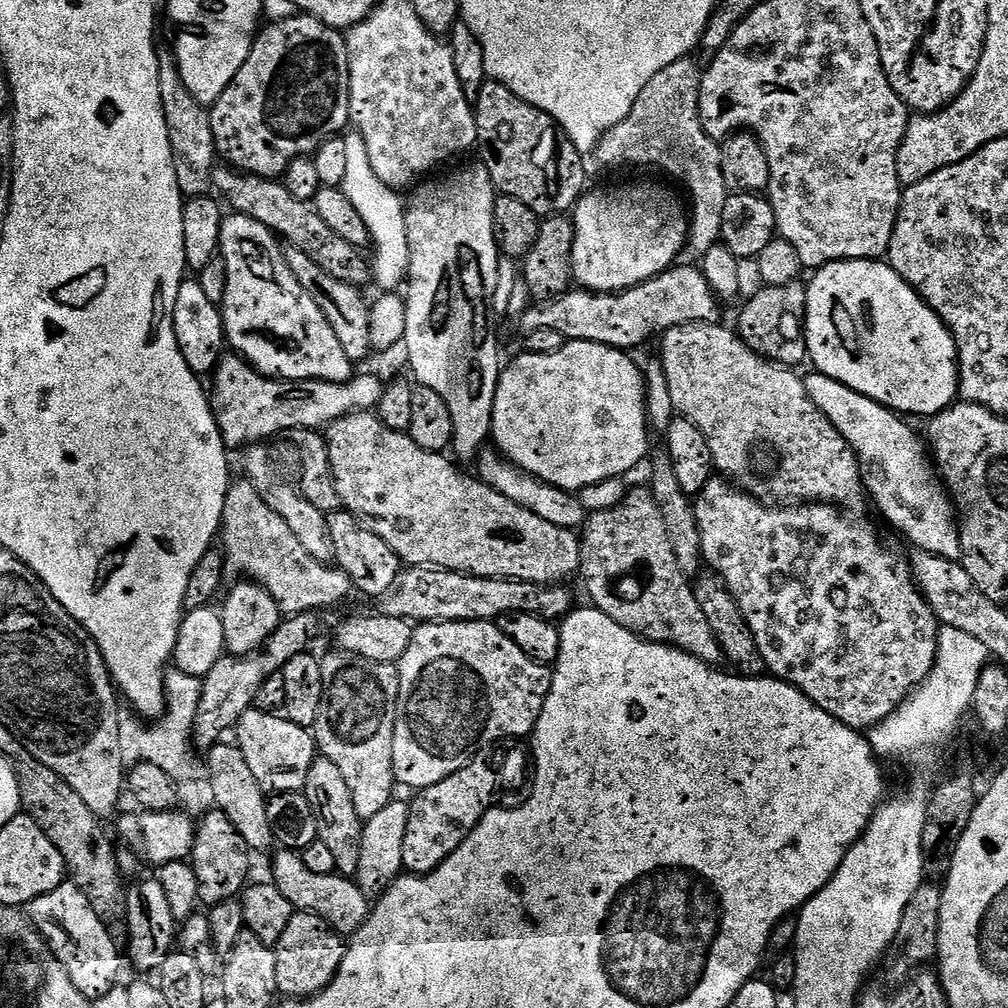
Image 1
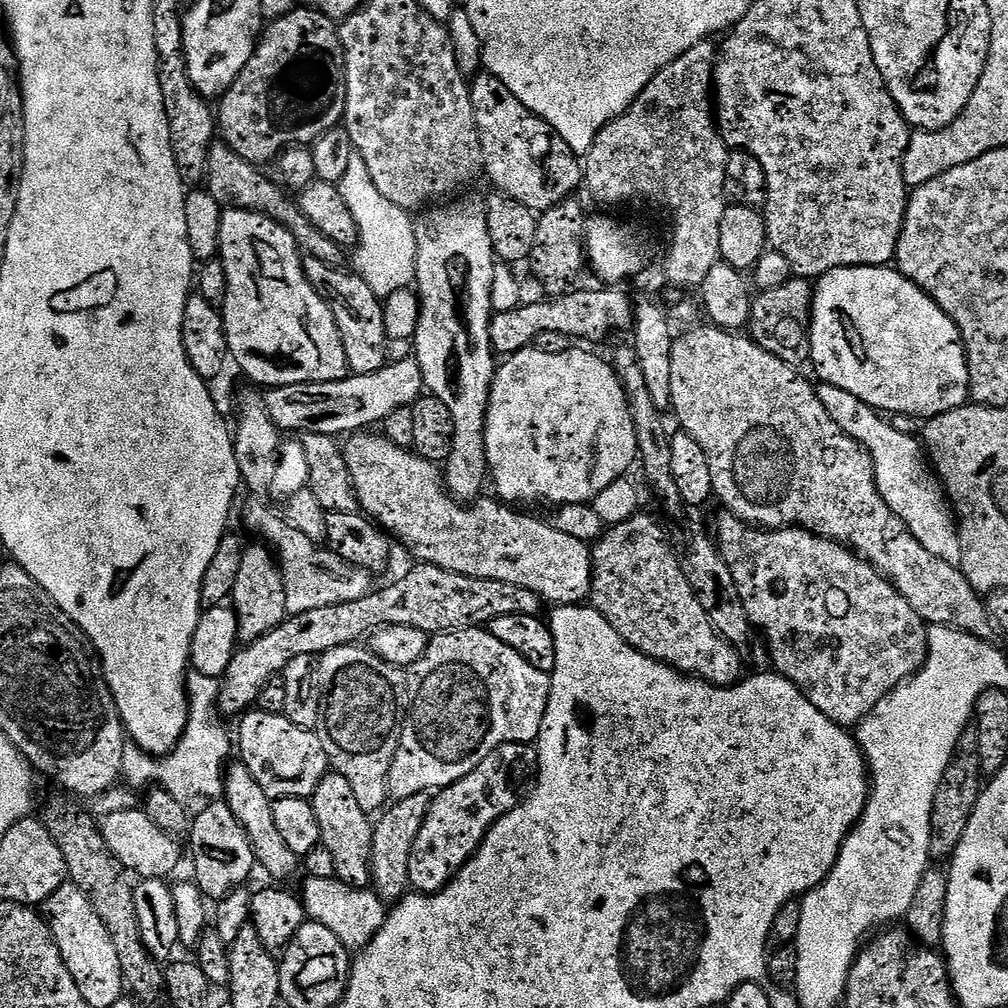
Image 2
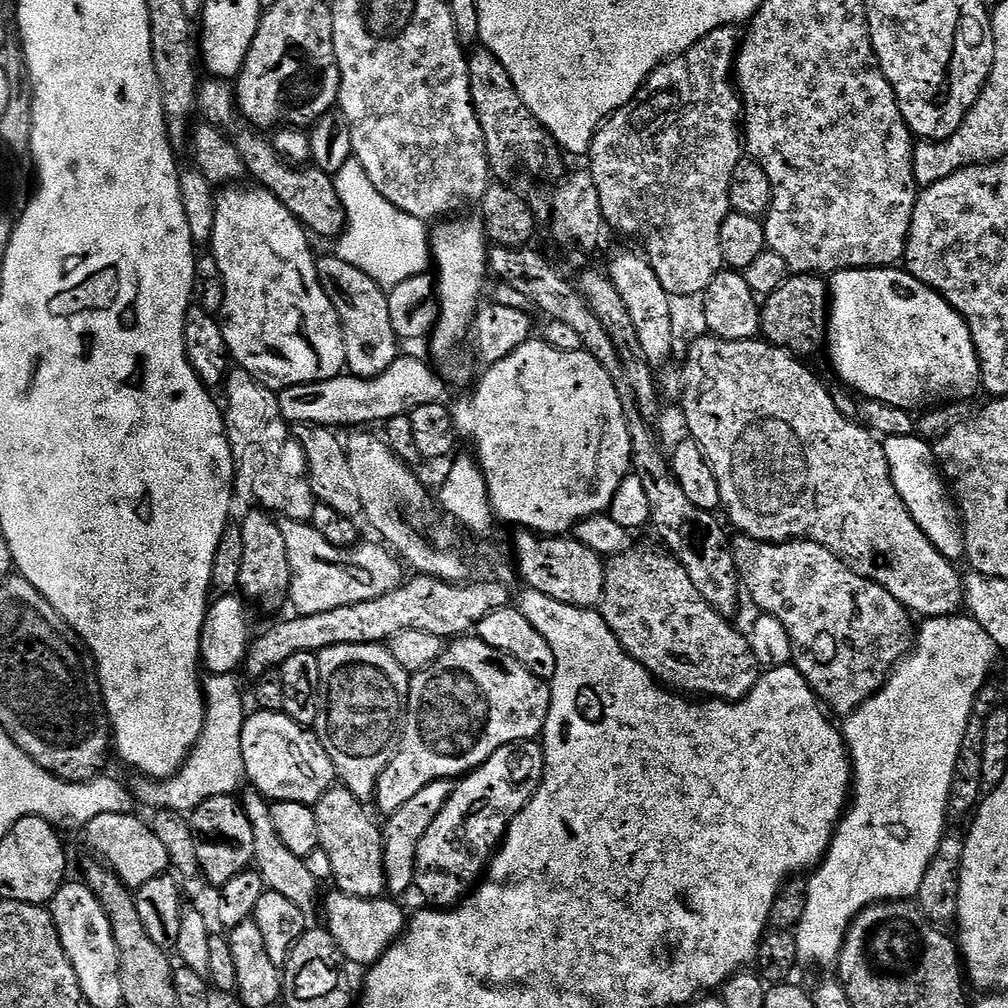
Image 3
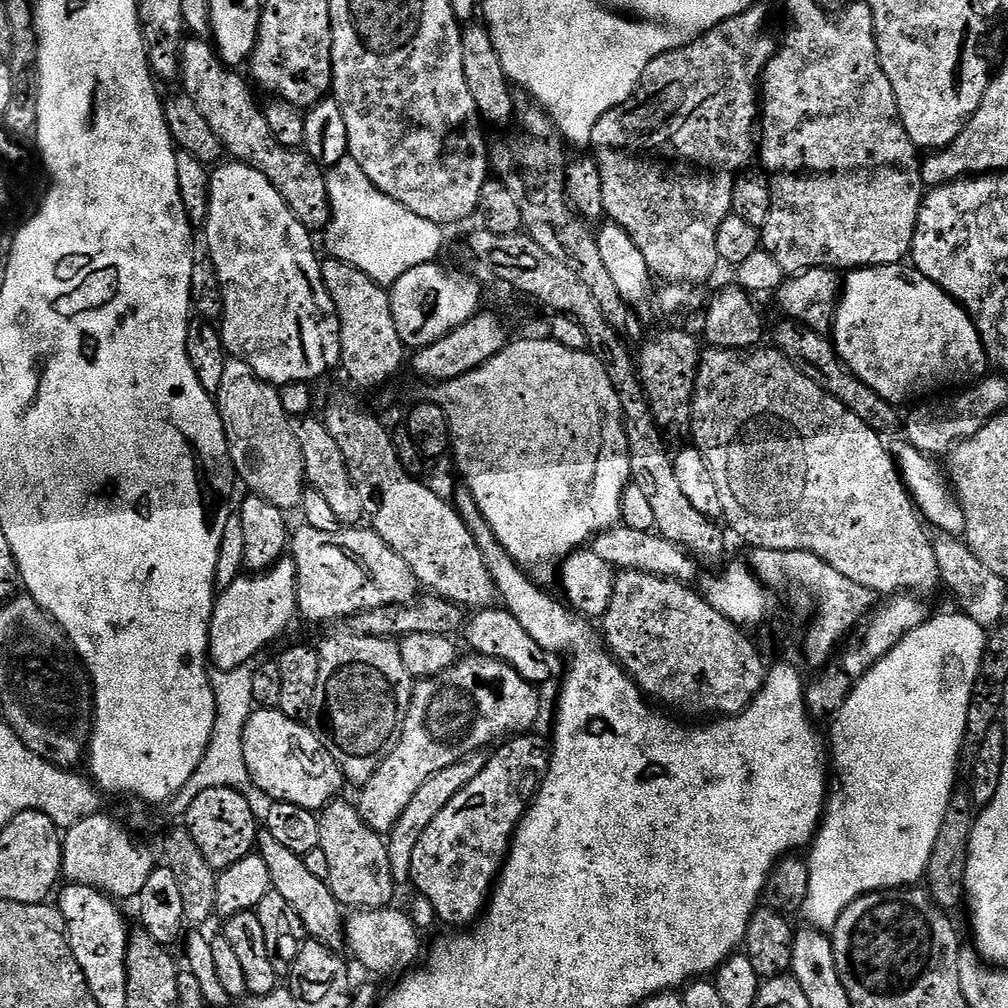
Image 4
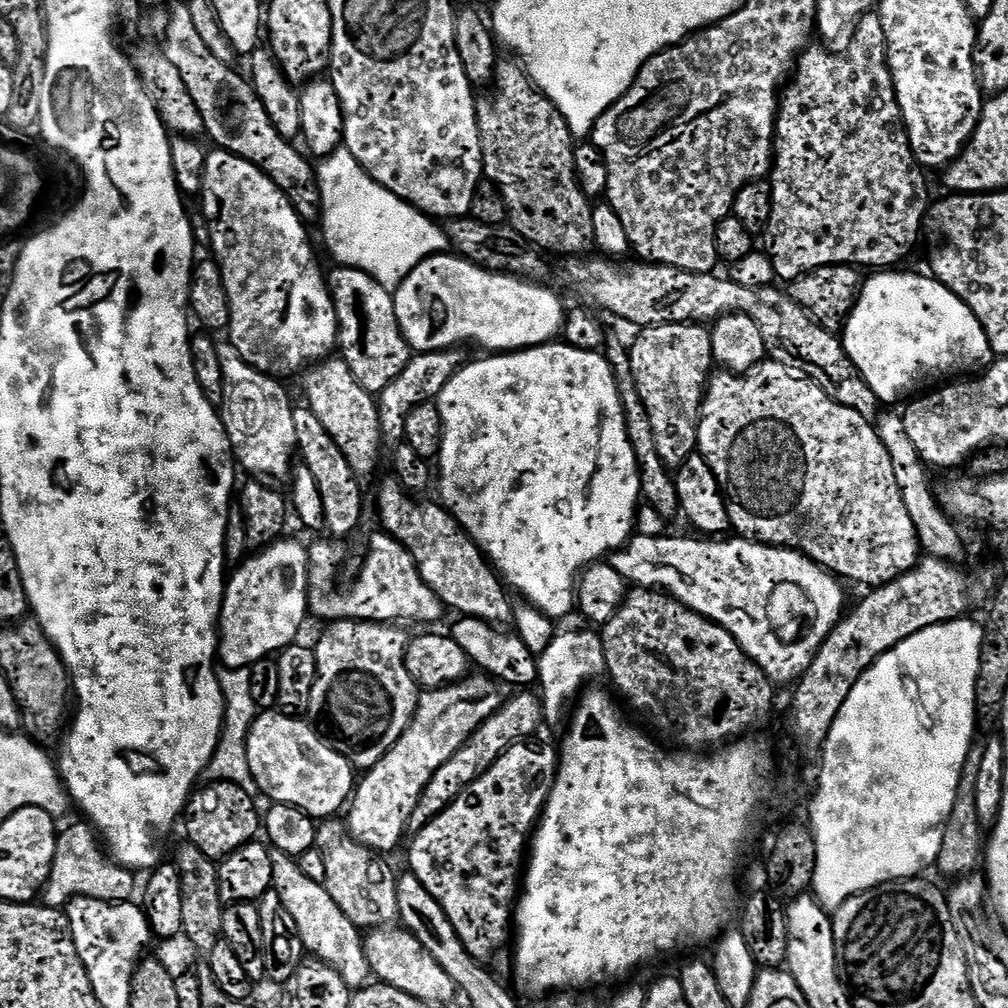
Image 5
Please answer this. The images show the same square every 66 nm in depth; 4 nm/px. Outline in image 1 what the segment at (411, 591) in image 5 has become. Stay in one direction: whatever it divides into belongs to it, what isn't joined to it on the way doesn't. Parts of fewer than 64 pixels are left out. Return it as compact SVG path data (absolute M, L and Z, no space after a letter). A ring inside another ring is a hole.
M247 478L228 485L222 540L223 536L225 573L229 577L236 576L232 578L247 578L261 584L274 598L281 613L288 616L315 613L315 608L336 604L353 591L352 580L346 573L306 554L306 546L298 542L294 530L286 526L284 519L265 502L260 491Z

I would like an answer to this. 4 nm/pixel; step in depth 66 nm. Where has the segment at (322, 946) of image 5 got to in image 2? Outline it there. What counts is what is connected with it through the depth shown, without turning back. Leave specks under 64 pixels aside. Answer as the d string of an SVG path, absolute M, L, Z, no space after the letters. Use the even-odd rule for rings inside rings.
M243 762L235 763L229 763L224 774L223 803L228 804L234 818L238 818L238 822L254 850L257 865L261 869L264 867L276 879L273 881L284 882L280 880L294 875L296 868L298 872L298 858L294 854L294 850L290 850L290 846L286 846L285 840L281 838L276 827L272 810L273 797L268 796L266 790L262 790L262 786L258 786L254 774L250 774L250 770Z

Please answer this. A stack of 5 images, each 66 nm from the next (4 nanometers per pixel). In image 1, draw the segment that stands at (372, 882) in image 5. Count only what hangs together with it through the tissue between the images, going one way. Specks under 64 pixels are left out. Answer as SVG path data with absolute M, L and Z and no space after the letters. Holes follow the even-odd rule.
M317 755L310 766L310 774L306 778L304 797L310 802L310 810L314 810L314 818L318 822L318 841L331 851L336 872L341 876L355 877L358 870L358 853L362 851L362 834L364 821L358 818L358 810L354 810L354 798L346 786L346 778L330 762L330 758Z

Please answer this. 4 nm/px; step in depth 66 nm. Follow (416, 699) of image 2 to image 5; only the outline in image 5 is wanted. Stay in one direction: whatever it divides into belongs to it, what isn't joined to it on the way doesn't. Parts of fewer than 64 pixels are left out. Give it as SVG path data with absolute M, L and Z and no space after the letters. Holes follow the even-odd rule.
M472 674L463 680L457 680L455 684L447 684L445 688L429 688L419 693L412 721L408 723L402 738L398 738L391 750L374 767L367 769L355 785L346 808L346 823L354 839L362 846L373 848L378 854L388 854L384 852L392 852L399 846L400 839L408 832L408 819L412 808L418 806L422 790L430 782L438 766L450 762L450 758L454 758L454 754L470 738L470 734L474 734L474 730L478 730L478 726L482 726L482 722L486 722L490 714L500 709L500 691L501 685L493 677Z

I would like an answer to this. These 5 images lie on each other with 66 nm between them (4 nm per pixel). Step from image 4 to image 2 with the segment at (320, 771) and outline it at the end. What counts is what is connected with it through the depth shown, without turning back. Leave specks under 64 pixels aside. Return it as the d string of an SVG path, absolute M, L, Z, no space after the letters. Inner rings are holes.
M249 710L239 717L240 756L250 774L273 798L281 796L311 797L312 791L324 773L329 771L328 756L322 750L315 731L299 728L290 723L283 714Z

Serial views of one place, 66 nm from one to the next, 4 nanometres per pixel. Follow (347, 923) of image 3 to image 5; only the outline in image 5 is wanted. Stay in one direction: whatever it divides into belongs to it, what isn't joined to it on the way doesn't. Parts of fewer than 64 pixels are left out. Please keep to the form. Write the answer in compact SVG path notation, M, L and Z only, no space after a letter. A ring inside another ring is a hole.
M403 926L371 929L364 936L364 953L369 973L379 983L394 986L415 1000L421 1000L426 1006L448 1004L458 996L458 989L450 975L430 956L418 938Z

